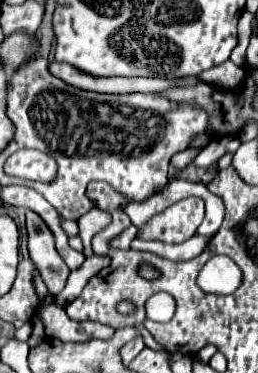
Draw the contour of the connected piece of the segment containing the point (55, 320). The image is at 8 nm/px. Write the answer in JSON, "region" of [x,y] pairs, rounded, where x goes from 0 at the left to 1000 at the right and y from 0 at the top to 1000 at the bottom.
{"region":[[[209,810],[186,823],[143,834],[140,845],[171,869],[174,898],[186,906],[240,917],[333,917],[357,906],[434,906],[442,879],[380,869],[380,863],[287,863],[256,847],[240,820]]]}

